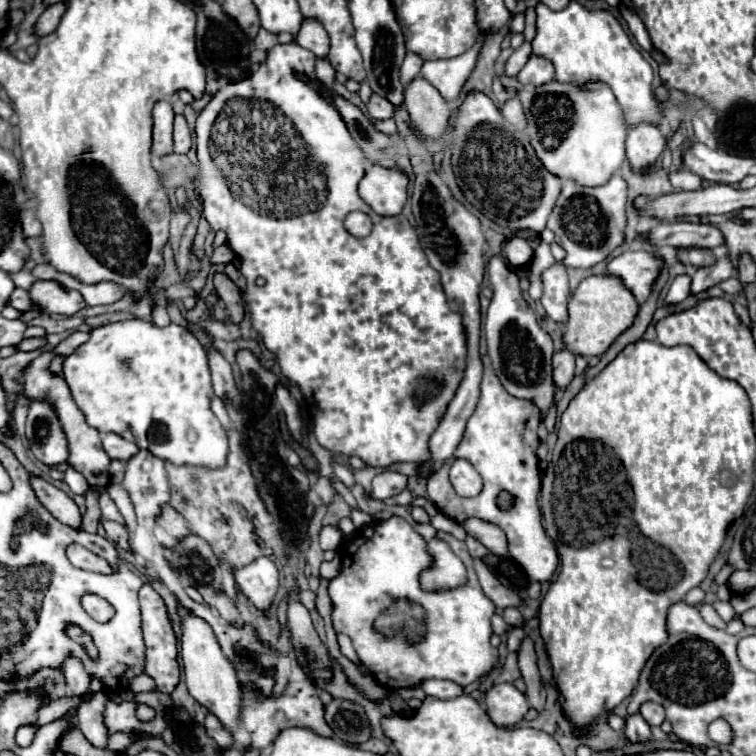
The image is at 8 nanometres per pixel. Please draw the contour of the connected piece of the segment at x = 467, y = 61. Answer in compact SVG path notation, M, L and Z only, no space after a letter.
M490 29L480 33L480 37L476 39L476 43L472 45L472 49L468 49L466 53L452 57L452 59L436 59L436 61L426 61L422 65L422 77L428 79L446 101L454 101L458 99L464 83L468 81L468 77L472 75L474 67L476 67L476 59L478 53L486 41L486 37L490 35Z

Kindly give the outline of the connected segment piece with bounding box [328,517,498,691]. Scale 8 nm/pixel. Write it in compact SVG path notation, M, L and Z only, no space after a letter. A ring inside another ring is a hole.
M390 517L388 521L372 523L360 529L358 537L346 549L356 549L356 553L354 557L344 559L340 575L334 577L328 585L328 593L332 599L332 625L336 633L344 633L352 639L358 657L364 661L370 675L384 689L396 691L402 687L418 687L426 679L450 679L466 687L498 665L498 649L490 645L490 635L492 635L490 619L494 615L494 603L484 595L468 551L466 551L468 583L448 591L420 591L420 573L428 569L434 559L428 553L428 543L424 541L424 537L416 533L412 525L402 517ZM394 599L414 599L418 605L424 607L428 629L418 643L408 643L404 635L398 635L398 639L378 639L378 635L370 631L370 623L378 617L378 611L382 611L386 603L394 603Z

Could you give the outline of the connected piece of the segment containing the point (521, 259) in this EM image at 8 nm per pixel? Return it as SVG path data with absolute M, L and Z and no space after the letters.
M512 237L504 243L502 247L502 253L508 261L510 267L528 267L532 263L532 257L534 257L534 251L532 247L526 243L526 239L522 237Z

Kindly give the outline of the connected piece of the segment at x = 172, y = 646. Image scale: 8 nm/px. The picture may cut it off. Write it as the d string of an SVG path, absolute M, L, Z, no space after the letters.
M146 583L140 589L140 609L142 609L142 635L146 645L146 661L144 661L144 673L148 673L160 693L172 693L178 679L180 679L180 667L178 667L178 641L172 631L166 605L162 597Z

